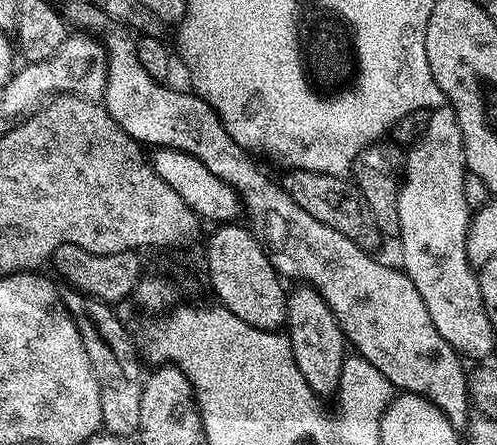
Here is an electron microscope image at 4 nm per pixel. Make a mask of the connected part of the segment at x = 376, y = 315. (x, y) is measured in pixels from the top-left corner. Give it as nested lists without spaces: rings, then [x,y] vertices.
[[[111,27],[107,37],[105,36],[107,86],[101,101],[108,115],[135,141],[147,147],[180,149],[183,153],[201,159],[201,163],[205,163],[205,167],[209,167],[209,171],[213,171],[217,179],[229,183],[229,187],[233,187],[238,193],[245,213],[251,216],[250,224],[257,230],[280,276],[311,284],[321,294],[335,312],[346,340],[350,344],[351,341],[355,344],[354,352],[369,363],[373,363],[373,367],[377,367],[381,375],[385,375],[385,379],[389,379],[396,390],[418,393],[419,396],[432,401],[449,419],[449,423],[456,427],[466,426],[473,406],[471,398],[467,395],[469,373],[466,368],[463,370],[464,358],[456,353],[448,341],[441,339],[441,331],[433,327],[433,319],[429,319],[429,311],[406,272],[399,267],[394,269],[391,265],[382,265],[375,255],[358,246],[353,240],[341,235],[333,227],[326,226],[320,220],[313,219],[309,211],[301,211],[299,202],[294,201],[285,192],[282,184],[278,180],[270,181],[255,166],[256,158],[248,150],[240,147],[233,139],[233,135],[229,135],[229,131],[225,131],[219,113],[205,98],[194,91],[178,93],[175,89],[166,89],[168,86],[164,82],[155,81],[145,72],[145,67],[141,67],[137,59],[135,42],[136,38],[123,27]]]

